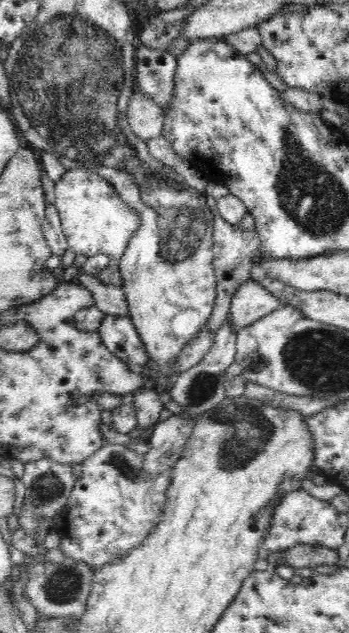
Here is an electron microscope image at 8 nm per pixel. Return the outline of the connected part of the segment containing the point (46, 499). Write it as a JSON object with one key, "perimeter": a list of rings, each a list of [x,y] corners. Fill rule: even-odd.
{"perimeter":[[[43,458],[40,461],[25,464],[25,472],[21,480],[27,490],[21,517],[18,517],[19,526],[23,532],[37,539],[38,523],[35,518],[53,520],[58,516],[69,500],[76,479],[73,476],[72,466]]]}

